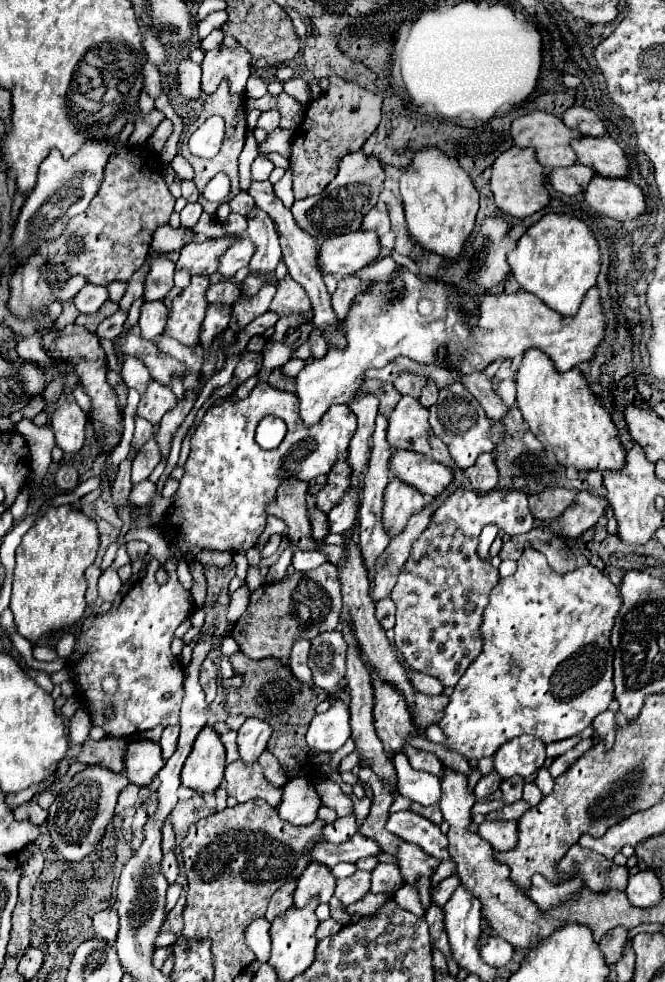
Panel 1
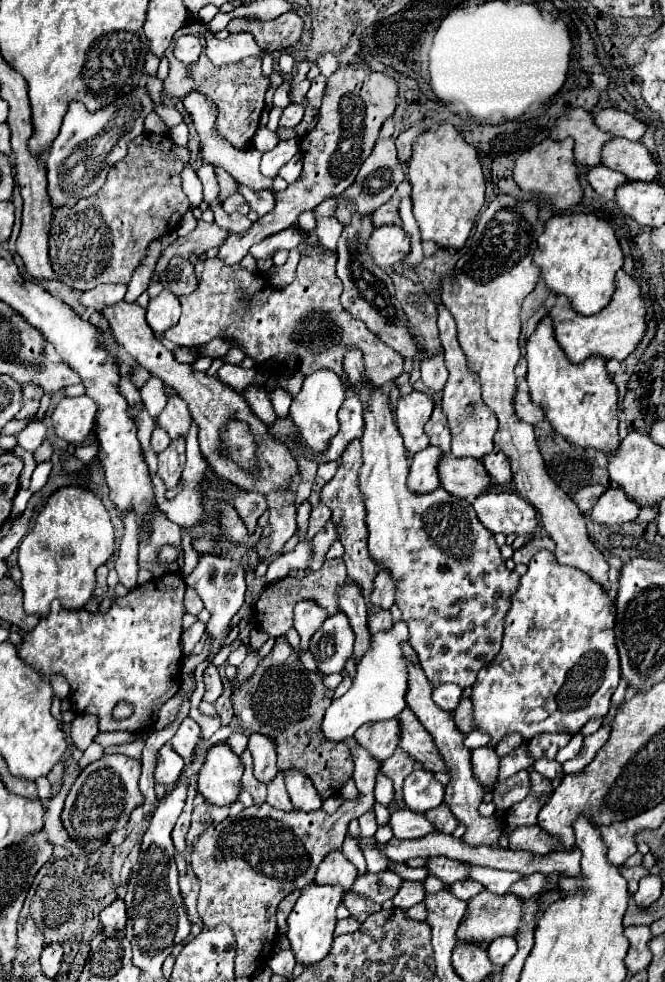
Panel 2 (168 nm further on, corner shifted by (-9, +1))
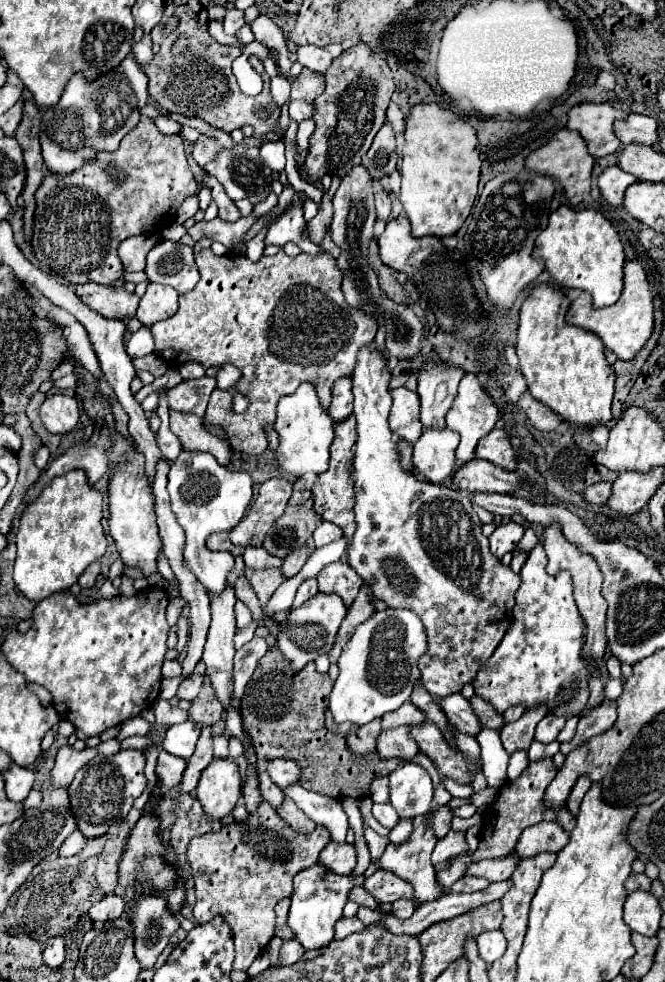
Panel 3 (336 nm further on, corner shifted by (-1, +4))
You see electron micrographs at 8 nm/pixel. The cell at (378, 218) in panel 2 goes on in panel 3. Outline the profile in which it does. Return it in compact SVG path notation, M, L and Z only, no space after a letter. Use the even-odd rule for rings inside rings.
M385 190L375 194L375 206L377 206L377 220L387 220L387 216L391 212L391 198Z

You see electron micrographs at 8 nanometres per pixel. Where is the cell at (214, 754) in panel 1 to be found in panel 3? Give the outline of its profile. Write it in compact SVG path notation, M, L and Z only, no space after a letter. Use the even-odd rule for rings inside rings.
M215 758L201 774L197 800L211 820L229 816L241 796L241 774L231 758Z

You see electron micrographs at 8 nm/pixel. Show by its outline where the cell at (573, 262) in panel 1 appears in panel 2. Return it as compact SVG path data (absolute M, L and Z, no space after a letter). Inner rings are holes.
M587 213L553 215L537 239L533 263L541 269L545 285L553 293L565 295L575 313L595 315L609 303L615 291L613 279L623 265L623 253L611 225L605 219Z

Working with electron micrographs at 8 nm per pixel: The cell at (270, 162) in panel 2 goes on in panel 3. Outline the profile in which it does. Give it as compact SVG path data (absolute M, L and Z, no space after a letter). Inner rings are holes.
M281 140L263 144L261 146L261 158L271 170L281 172L285 168L285 144Z

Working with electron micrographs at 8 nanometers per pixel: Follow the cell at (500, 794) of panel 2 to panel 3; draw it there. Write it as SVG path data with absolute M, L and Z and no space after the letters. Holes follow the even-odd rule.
M487 788L483 792L477 792L469 798L469 804L475 804L477 808L483 808L483 806L489 806L493 804L493 800L497 798L497 790L495 788Z

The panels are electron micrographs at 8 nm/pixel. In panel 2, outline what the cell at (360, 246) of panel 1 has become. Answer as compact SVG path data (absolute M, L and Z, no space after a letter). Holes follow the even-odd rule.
M399 225L379 227L371 233L367 249L371 251L375 265L391 267L409 253L409 237L403 233Z

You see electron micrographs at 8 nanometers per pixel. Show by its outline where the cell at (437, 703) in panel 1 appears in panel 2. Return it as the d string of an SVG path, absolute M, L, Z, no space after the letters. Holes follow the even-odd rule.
M461 697L459 707L455 711L451 711L451 719L455 721L455 727L461 733L471 733L473 731L473 705L467 697Z

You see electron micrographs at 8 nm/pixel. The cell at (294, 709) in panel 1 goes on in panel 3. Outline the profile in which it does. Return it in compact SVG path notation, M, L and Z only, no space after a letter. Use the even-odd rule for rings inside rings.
M275 648L259 660L257 670L241 698L243 728L251 736L261 762L267 758L295 760L301 768L299 784L303 784L303 788L331 798L365 798L373 778L391 774L403 760L383 760L377 752L351 752L339 734L325 728L329 694L331 678L327 674L319 674L313 662L297 672L291 668L279 648Z

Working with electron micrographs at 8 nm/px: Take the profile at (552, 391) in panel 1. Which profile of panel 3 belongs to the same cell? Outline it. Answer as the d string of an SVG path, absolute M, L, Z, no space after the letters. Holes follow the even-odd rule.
M539 284L529 292L521 304L515 342L519 368L531 396L547 404L565 422L581 426L607 424L611 420L615 372L605 360L605 346L599 336L565 322L569 304L563 290L553 284Z

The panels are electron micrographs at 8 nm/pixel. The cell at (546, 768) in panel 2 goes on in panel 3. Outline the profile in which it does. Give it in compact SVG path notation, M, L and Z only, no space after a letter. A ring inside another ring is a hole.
M533 740L533 744L529 746L529 760L531 760L531 762L537 762L537 760L543 760L543 758L549 758L549 756L553 756L557 750L559 750L559 742L543 744L543 742L539 742L539 740Z

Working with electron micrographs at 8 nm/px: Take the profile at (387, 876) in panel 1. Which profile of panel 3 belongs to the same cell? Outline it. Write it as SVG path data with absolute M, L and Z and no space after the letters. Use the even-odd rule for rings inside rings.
M397 900L397 902L393 902L393 908L391 908L391 912L393 912L397 918L401 918L401 920L407 920L407 918L411 918L411 916L413 916L413 912L415 912L415 906L411 904L411 900Z

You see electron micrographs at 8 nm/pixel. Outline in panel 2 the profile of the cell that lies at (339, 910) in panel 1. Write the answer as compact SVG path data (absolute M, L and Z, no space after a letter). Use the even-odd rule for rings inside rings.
M349 891L349 893L343 897L343 903L345 903L345 907L351 911L351 917L357 919L359 923L363 923L371 913L375 913L375 911L381 909L381 905L371 903L367 897L355 895L353 891Z

